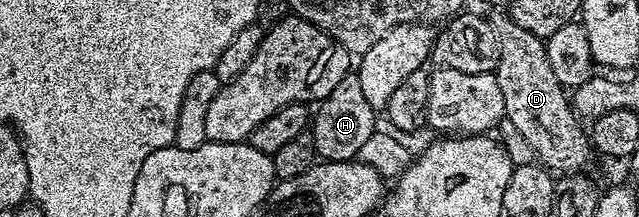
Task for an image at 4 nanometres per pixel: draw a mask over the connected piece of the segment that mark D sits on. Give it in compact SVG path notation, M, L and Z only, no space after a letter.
M506 16L497 19L496 29L502 44L496 77L500 84L500 96L504 96L505 121L510 122L512 128L524 136L524 140L528 140L535 157L547 170L577 171L592 155L591 139L585 129L582 131L578 127L580 122L571 99L552 73L545 41L520 28L520 24Z

